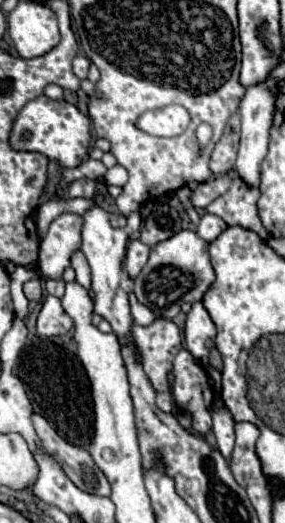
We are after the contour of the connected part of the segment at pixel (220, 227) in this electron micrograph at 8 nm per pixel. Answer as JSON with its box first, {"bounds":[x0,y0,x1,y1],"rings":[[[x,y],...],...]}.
{"bounds":[197,213,227,243],"rings":[[[205,213],[205,215],[201,217],[201,221],[199,221],[197,235],[199,235],[201,239],[205,239],[205,241],[211,243],[211,241],[215,241],[225,229],[227,229],[227,223],[225,223],[221,217]]]}

